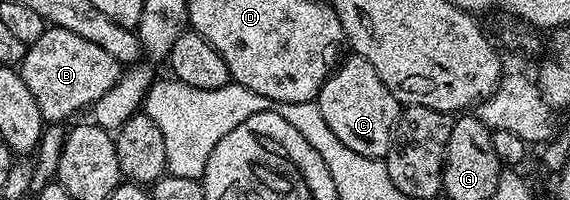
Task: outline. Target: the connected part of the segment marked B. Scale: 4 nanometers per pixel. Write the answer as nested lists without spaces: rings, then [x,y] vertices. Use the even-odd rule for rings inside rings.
[[[53,26],[45,29],[44,35],[25,49],[24,61],[20,63],[19,72],[26,80],[26,88],[34,95],[34,101],[42,112],[45,123],[60,122],[63,118],[68,118],[71,114],[76,114],[79,110],[86,111],[110,92],[114,84],[119,81],[122,75],[122,64],[106,52],[106,48],[98,48],[98,44],[90,44],[90,40],[82,40],[82,36],[74,36],[74,32],[66,32],[66,28]]]

